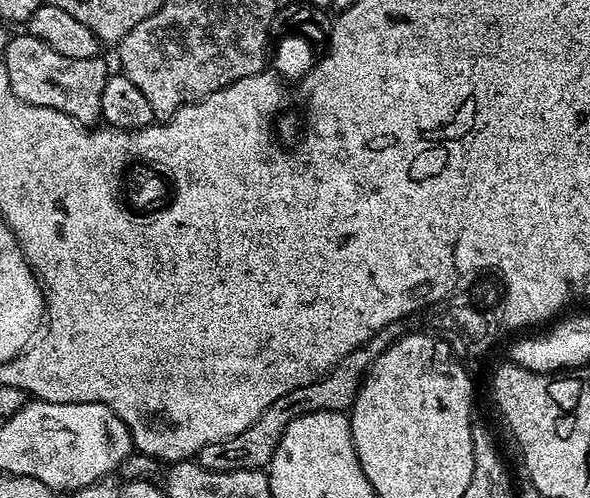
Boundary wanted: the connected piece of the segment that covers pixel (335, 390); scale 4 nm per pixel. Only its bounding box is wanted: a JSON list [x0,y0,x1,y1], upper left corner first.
[197,327,398,472]

